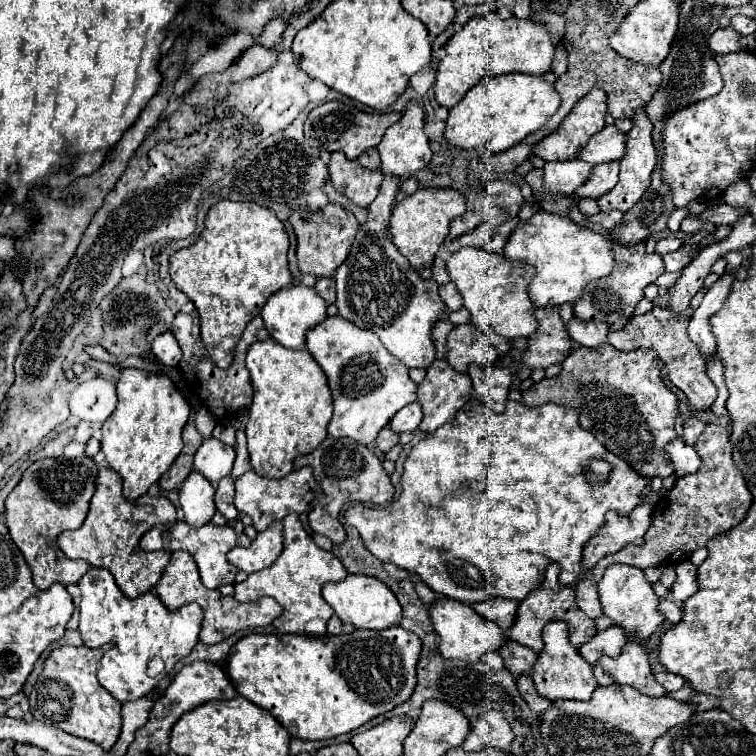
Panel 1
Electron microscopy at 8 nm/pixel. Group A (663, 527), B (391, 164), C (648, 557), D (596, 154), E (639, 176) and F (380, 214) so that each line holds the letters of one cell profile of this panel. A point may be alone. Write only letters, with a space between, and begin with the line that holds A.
A C
B
D
E
F

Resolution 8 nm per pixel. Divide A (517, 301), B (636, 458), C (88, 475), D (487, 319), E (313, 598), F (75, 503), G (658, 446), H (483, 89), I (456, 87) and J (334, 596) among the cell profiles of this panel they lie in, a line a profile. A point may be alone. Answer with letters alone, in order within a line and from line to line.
A D
B G
C F
E
H
I
J

